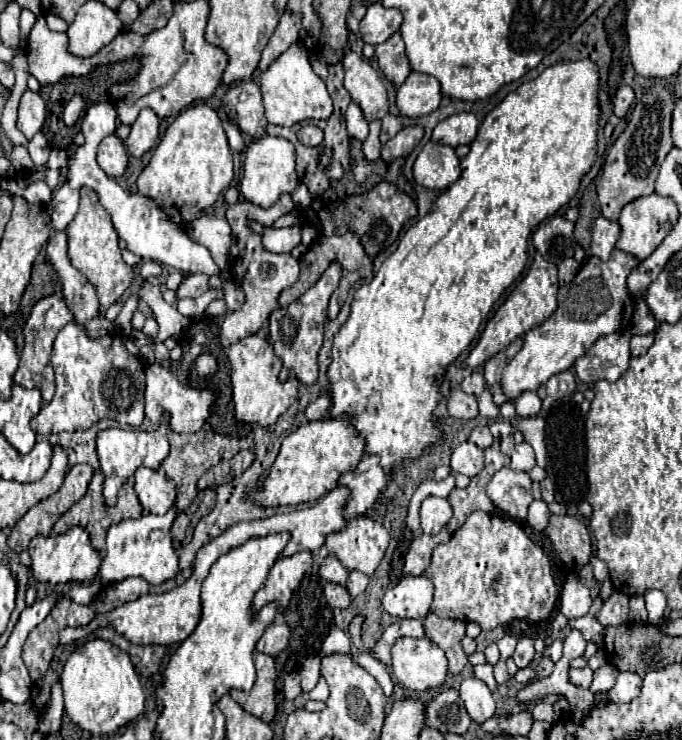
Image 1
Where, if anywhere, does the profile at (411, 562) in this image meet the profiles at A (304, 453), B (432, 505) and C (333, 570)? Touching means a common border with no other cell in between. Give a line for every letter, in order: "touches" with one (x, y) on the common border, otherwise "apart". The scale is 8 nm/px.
A: apart
B: touches (433, 534)
C: apart

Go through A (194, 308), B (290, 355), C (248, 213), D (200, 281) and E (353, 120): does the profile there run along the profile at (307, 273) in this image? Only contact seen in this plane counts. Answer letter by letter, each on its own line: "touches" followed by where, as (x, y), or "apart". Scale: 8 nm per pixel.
A: apart
B: touches (316, 281)
C: touches (291, 284)
D: apart
E: apart

